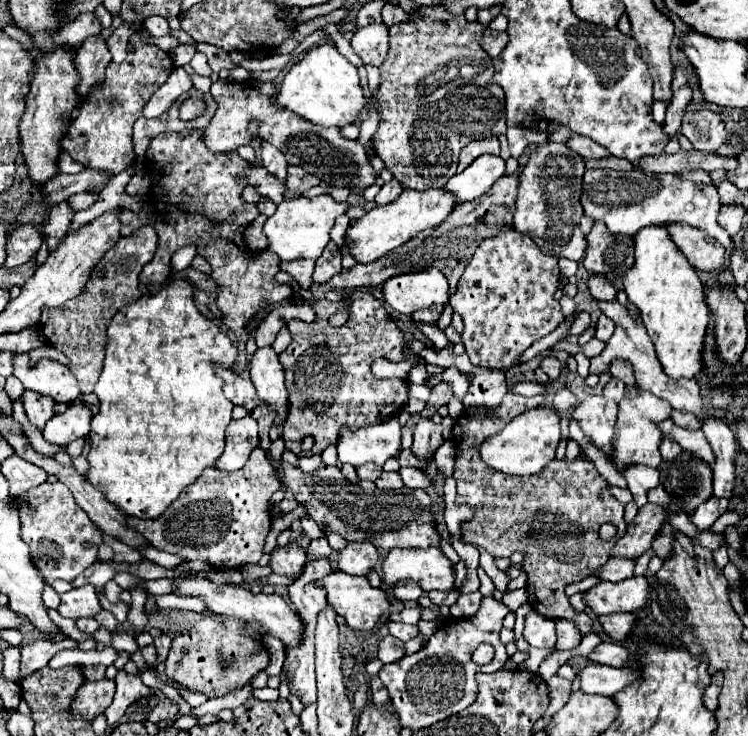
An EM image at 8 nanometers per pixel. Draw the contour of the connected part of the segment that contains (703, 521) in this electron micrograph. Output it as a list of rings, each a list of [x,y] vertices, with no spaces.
[[[711,497],[709,501],[705,501],[703,505],[699,505],[695,509],[695,513],[691,515],[691,523],[699,529],[699,531],[707,531],[725,511],[727,511],[727,499],[719,499],[719,497]]]

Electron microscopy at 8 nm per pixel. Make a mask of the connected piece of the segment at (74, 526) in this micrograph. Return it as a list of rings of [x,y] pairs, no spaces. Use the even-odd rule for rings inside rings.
[[[43,483],[33,487],[17,499],[21,523],[25,523],[25,541],[31,547],[31,557],[37,569],[51,585],[57,579],[73,581],[89,565],[97,561],[97,543],[101,545],[101,533],[91,519],[77,507],[69,487],[57,483]]]

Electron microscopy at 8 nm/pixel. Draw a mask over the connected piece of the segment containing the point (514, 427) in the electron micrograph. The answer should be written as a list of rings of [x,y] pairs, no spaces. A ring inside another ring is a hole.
[[[537,407],[517,415],[497,435],[487,438],[479,448],[483,461],[505,475],[533,475],[555,457],[555,449],[561,441],[559,413],[551,407]]]

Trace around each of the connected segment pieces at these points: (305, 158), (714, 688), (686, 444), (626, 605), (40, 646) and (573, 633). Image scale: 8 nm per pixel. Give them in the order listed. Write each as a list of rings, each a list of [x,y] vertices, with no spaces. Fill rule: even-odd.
[[[247,79],[243,83],[237,81],[215,81],[213,83],[213,99],[217,101],[217,113],[211,119],[209,127],[205,129],[205,143],[211,151],[215,153],[231,153],[237,151],[237,147],[241,145],[251,145],[251,141],[257,137],[261,141],[269,141],[273,147],[277,147],[285,157],[289,165],[301,165],[309,175],[319,177],[321,181],[327,181],[333,187],[347,187],[353,193],[361,193],[363,189],[371,187],[377,179],[375,169],[371,167],[369,159],[367,159],[367,151],[363,149],[363,145],[359,145],[357,141],[351,141],[347,137],[341,135],[339,127],[321,127],[321,125],[313,125],[309,121],[303,121],[299,115],[295,115],[293,111],[287,109],[279,109],[273,99],[275,99],[275,83],[273,81],[257,81],[257,79]],[[257,121],[257,133],[249,135],[249,123]]]
[[[713,675],[713,681],[709,685],[709,689],[705,691],[705,707],[709,711],[715,711],[717,709],[717,703],[719,703],[719,691],[721,691],[721,683],[723,683],[723,675]]]
[[[671,419],[661,421],[659,427],[663,429],[665,435],[671,435],[673,439],[677,439],[677,443],[679,443],[685,451],[689,451],[689,453],[705,459],[707,463],[713,463],[713,449],[709,447],[709,443],[707,443],[707,439],[705,439],[705,435],[703,435],[701,429],[697,429],[697,431],[687,431],[687,429],[677,427]]]
[[[629,577],[621,583],[601,581],[583,593],[583,601],[595,615],[631,613],[647,603],[649,583],[645,577]]]
[[[39,639],[35,643],[23,645],[21,647],[21,671],[19,671],[17,683],[21,683],[25,677],[33,675],[33,671],[45,667],[57,651],[73,649],[73,647],[77,647],[77,641],[73,641],[73,639],[65,639],[59,643],[49,643],[47,639]]]
[[[557,619],[555,623],[557,623],[557,633],[559,633],[557,649],[559,651],[575,649],[581,643],[581,631],[577,629],[577,625],[569,619]]]

